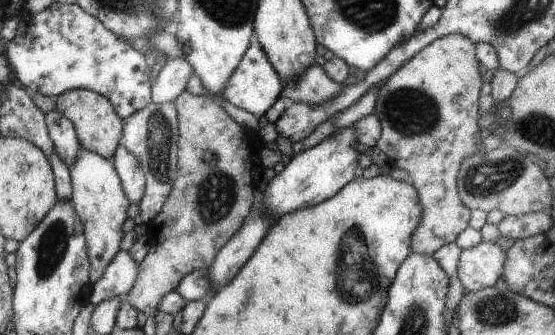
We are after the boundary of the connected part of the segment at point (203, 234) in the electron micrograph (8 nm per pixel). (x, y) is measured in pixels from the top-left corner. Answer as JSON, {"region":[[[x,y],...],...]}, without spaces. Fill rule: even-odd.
{"region":[[[183,90],[172,102],[178,118],[176,176],[167,200],[164,200],[154,218],[145,223],[149,249],[139,263],[133,286],[124,295],[124,299],[145,316],[156,313],[159,300],[173,292],[185,274],[211,266],[215,255],[239,230],[245,216],[249,214],[249,208],[255,200],[256,182],[263,167],[259,160],[263,144],[259,141],[257,131],[235,123],[223,107],[214,103],[209,96],[195,96]]]}

